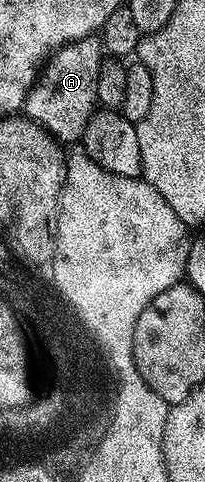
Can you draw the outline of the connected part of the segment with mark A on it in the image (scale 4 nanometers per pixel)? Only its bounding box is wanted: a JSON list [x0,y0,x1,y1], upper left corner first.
[24,37,103,145]

